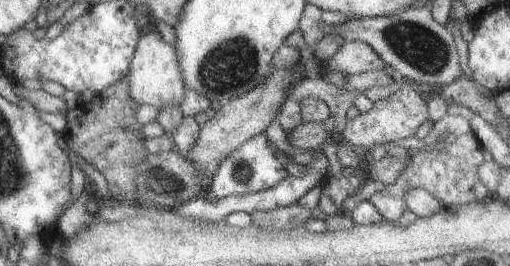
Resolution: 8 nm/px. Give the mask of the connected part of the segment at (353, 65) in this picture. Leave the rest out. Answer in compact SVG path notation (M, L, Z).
M344 41L344 44L324 63L326 72L339 71L344 75L384 69L385 65L374 49L362 41Z

